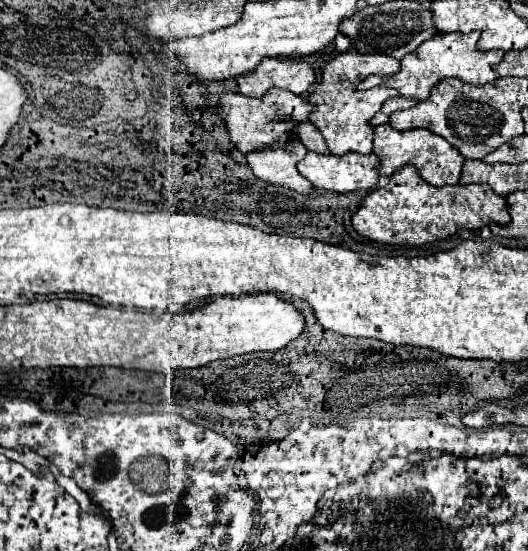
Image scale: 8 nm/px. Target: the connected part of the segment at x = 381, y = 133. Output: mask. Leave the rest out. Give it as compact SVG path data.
M381 124L375 128L373 146L375 146L373 152L381 160L381 166L379 166L381 176L391 176L393 170L403 168L405 164L413 164L419 170L421 178L431 182L433 186L447 186L447 184L455 186L455 184L459 184L465 158L459 154L459 150L449 146L449 142L445 138L439 138L437 134L431 134L429 130L419 128L419 130L399 132L399 130L391 128L389 124Z

